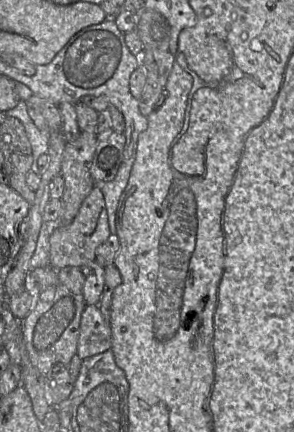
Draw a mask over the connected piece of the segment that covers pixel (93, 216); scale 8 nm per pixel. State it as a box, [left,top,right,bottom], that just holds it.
[49,187,111,270]

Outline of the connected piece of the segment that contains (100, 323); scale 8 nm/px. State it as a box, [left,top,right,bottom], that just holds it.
[77,305,112,358]

